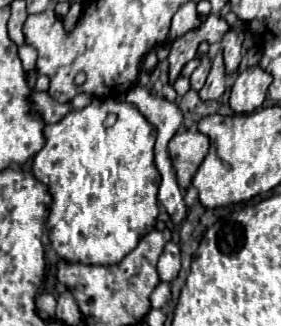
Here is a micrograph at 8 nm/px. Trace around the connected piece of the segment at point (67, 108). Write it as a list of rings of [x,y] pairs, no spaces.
[[[33,90],[33,104],[35,104],[35,110],[39,110],[45,118],[47,124],[55,124],[55,122],[61,122],[69,112],[71,112],[71,104],[61,104],[57,100],[53,100],[47,92],[35,92]]]

